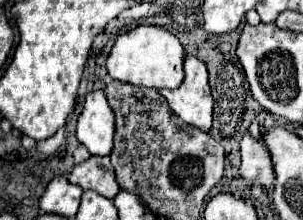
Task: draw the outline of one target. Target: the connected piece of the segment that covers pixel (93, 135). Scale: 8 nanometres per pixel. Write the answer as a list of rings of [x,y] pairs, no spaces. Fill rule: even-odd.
[[[103,91],[87,93],[77,121],[77,139],[91,155],[109,155],[113,147],[115,117]]]

